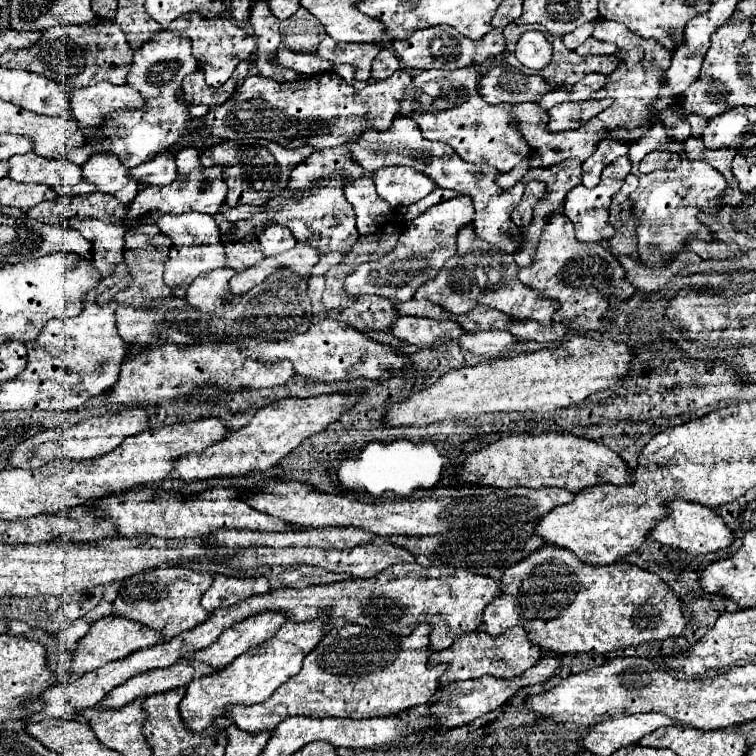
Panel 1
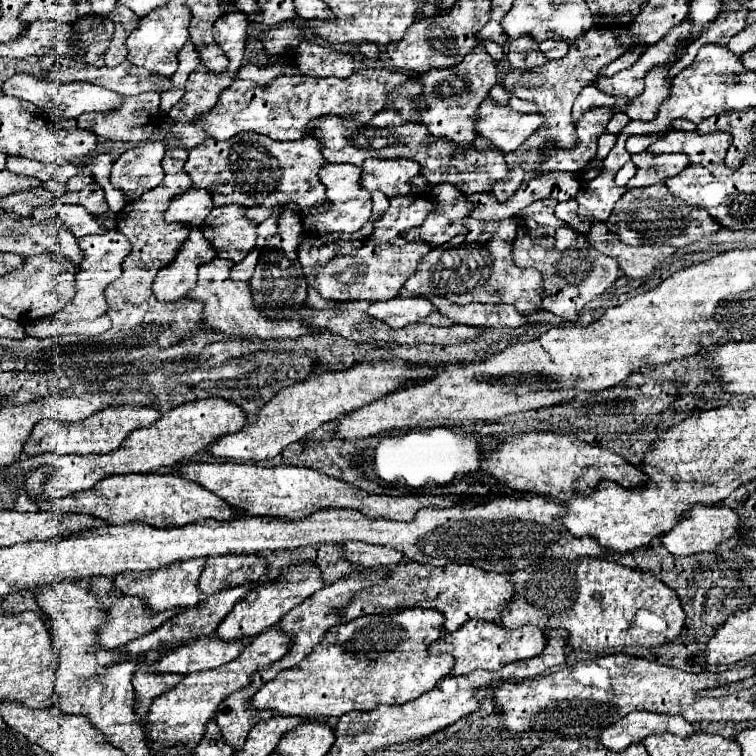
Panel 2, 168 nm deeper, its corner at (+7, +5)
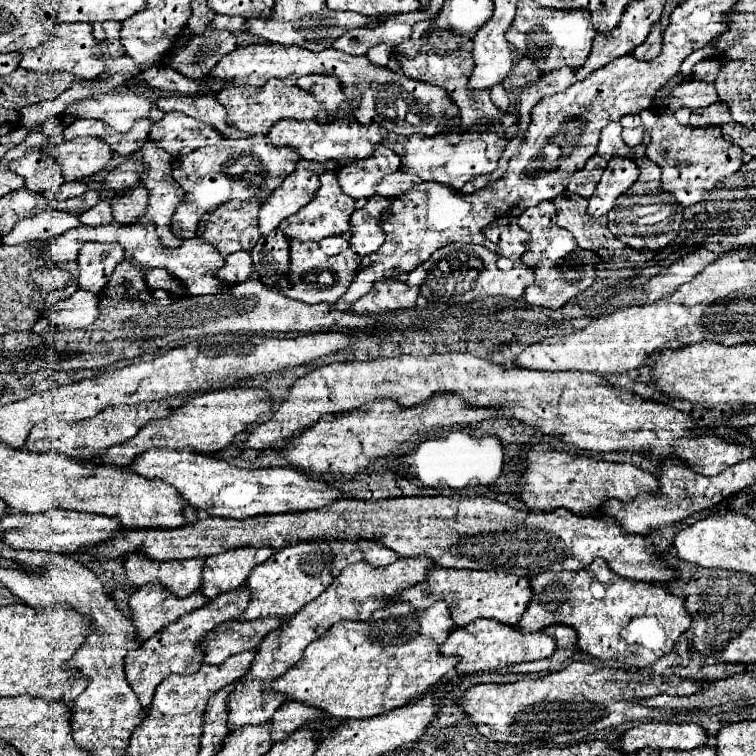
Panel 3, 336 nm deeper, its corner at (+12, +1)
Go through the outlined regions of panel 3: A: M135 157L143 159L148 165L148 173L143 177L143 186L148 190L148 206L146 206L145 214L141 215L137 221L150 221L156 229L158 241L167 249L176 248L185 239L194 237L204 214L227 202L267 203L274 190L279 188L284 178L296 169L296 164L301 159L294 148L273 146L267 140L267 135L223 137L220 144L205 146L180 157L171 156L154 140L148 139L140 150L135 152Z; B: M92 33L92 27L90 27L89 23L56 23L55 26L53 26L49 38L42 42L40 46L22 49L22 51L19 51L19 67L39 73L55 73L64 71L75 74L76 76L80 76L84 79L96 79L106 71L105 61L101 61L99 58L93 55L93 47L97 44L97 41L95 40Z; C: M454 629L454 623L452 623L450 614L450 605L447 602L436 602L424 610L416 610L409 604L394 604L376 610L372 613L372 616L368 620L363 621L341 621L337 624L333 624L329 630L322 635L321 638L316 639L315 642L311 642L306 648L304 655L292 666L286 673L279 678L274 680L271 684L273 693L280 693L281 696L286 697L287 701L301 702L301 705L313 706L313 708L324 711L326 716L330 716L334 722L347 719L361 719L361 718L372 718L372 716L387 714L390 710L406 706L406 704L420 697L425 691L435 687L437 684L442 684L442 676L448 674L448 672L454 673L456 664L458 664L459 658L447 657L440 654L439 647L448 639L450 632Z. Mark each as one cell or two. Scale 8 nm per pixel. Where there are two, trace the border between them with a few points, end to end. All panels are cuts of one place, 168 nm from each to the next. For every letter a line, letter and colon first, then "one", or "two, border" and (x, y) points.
A: two, border (173, 157), (172, 176), (182, 188), (184, 197), (177, 205), (171, 227), (185, 238)
B: one
C: one

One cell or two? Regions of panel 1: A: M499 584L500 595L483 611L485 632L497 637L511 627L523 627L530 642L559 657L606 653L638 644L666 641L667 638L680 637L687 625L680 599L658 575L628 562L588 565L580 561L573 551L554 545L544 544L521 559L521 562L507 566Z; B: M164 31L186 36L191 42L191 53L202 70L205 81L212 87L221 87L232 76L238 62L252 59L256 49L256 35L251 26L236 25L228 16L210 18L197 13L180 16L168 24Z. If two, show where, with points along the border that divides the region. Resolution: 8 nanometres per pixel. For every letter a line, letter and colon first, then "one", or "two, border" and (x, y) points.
A: one
B: one

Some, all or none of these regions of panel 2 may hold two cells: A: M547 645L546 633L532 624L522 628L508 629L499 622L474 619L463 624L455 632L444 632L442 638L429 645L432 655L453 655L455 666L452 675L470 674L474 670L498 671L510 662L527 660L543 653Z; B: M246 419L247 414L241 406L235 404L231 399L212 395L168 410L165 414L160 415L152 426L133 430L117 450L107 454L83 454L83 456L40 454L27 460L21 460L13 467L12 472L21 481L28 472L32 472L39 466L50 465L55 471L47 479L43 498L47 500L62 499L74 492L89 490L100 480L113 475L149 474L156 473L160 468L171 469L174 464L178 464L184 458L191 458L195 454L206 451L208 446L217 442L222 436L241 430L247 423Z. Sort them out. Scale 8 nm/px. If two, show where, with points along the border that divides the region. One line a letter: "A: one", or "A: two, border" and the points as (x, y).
A: one
B: one

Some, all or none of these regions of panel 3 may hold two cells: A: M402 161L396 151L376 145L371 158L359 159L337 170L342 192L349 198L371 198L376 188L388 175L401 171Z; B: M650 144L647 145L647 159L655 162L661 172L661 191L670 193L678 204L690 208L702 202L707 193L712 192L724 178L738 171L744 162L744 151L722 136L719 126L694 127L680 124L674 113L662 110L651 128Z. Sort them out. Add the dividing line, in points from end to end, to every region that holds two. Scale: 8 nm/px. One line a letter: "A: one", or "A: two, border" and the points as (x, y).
A: one
B: one

